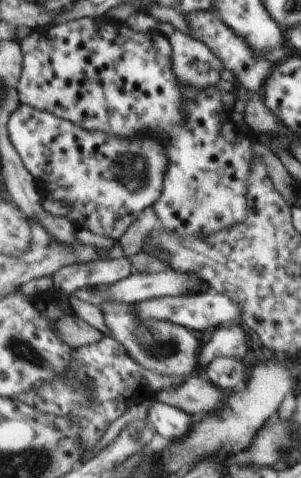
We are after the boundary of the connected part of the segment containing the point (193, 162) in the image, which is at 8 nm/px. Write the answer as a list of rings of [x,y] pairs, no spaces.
[[[86,17],[33,29],[20,42],[24,53],[23,75],[19,82],[22,104],[53,112],[89,131],[122,136],[136,136],[138,130],[156,132],[166,144],[166,158],[170,158],[170,162],[161,196],[150,208],[156,213],[158,227],[165,233],[176,233],[179,238],[202,238],[244,221],[248,162],[252,162],[252,152],[248,138],[250,130],[242,120],[242,110],[246,102],[259,100],[261,93],[247,91],[236,80],[220,81],[188,99],[172,71],[172,44],[169,39],[156,29],[136,38],[126,32],[128,28],[118,26],[116,20],[108,22],[102,17],[98,20]]]

